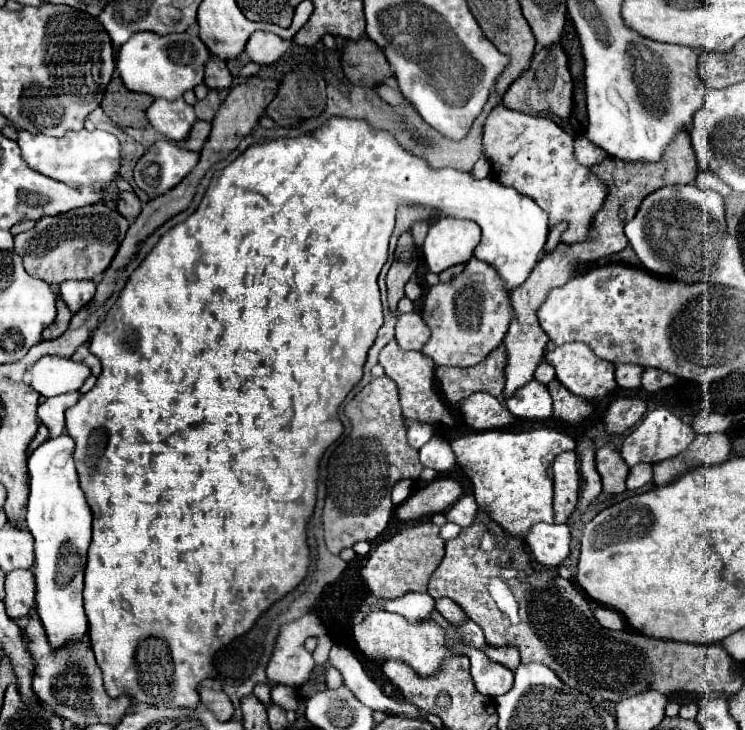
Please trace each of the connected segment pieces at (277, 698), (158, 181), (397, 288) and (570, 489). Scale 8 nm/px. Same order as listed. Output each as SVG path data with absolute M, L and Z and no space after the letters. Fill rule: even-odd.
M277 684L277 686L273 686L271 696L273 696L273 702L279 704L281 708L285 708L285 710L297 710L297 694L295 694L295 690L291 686Z
M157 140L133 170L135 184L155 198L177 186L199 162L199 154L179 148L167 140Z
M405 232L405 234L401 234L401 238L397 242L395 258L393 258L393 264L391 264L389 274L387 274L387 292L389 292L389 310L391 310L391 314L397 314L397 302L405 296L403 286L407 284L407 280L415 272L417 262L419 262L417 248L413 246L411 234Z
M561 452L553 462L553 510L555 522L565 524L577 506L579 472L577 454Z

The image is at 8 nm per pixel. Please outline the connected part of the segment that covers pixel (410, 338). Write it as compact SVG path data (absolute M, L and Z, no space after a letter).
M417 312L399 314L395 326L395 340L403 350L421 350L431 332Z

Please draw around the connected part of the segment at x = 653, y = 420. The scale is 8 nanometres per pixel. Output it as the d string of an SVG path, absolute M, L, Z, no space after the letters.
M657 408L653 412L647 412L645 418L641 420L641 424L625 438L623 446L621 446L621 456L627 462L627 466L635 466L639 462L661 462L667 458L677 456L679 452L683 452L695 438L695 430L693 426L681 422L675 414L671 414L665 408Z

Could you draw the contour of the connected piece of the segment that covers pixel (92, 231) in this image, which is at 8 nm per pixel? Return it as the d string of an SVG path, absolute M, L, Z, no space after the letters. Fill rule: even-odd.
M103 202L87 204L65 214L37 220L31 230L15 236L15 252L23 258L25 270L33 278L39 278L47 284L61 284L71 278L93 280L109 268L127 228L127 218L121 216L115 208Z

